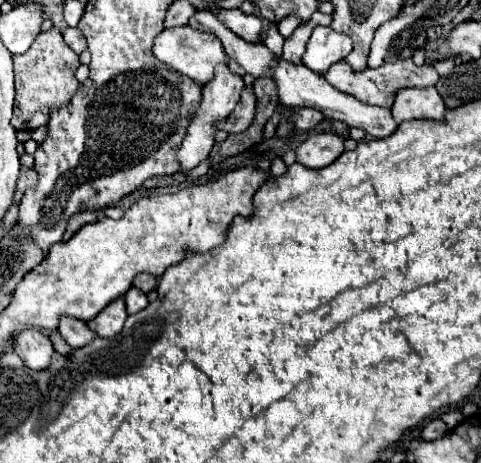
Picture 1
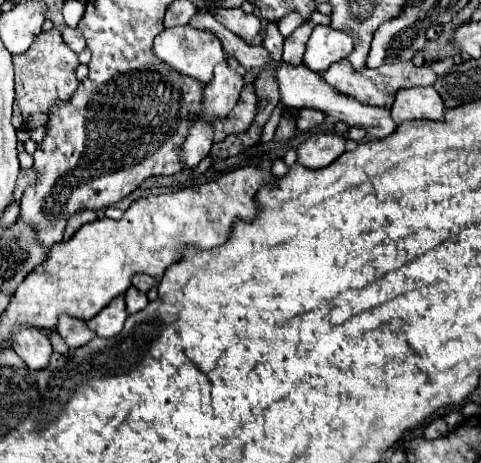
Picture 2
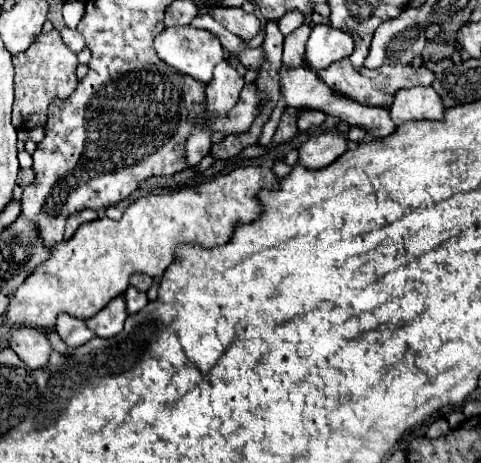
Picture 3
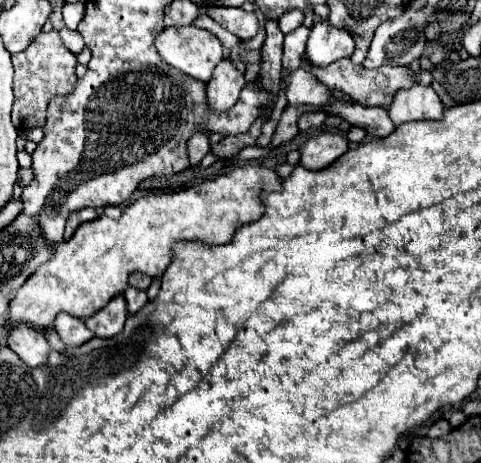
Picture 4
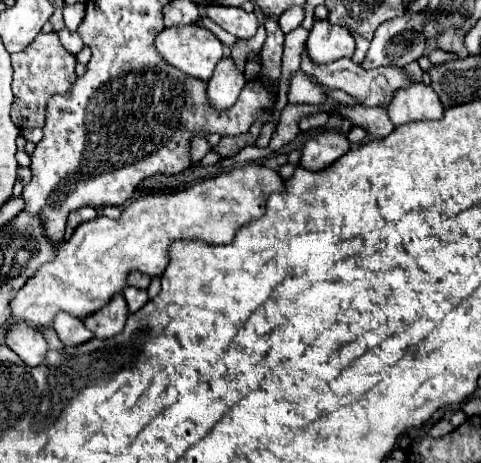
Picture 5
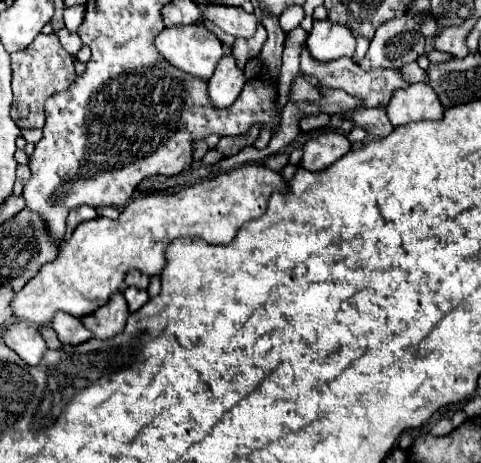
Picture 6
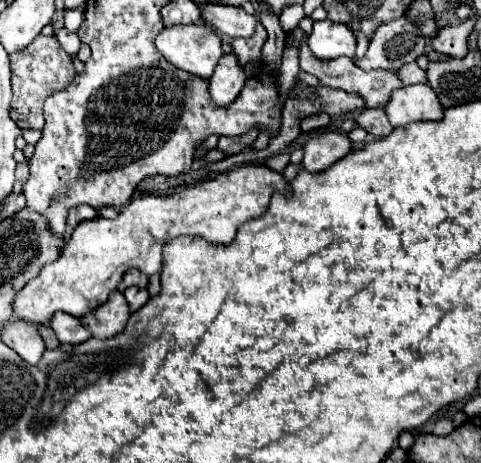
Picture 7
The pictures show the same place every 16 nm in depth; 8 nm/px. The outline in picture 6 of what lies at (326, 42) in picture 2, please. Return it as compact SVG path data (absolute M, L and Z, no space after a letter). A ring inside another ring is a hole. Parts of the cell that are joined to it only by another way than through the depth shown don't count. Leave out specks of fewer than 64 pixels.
M330 20L314 22L314 28L312 28L306 44L308 44L312 56L320 62L336 60L342 56L352 58L354 50L356 50L356 38L352 36L352 32L346 26L334 24Z

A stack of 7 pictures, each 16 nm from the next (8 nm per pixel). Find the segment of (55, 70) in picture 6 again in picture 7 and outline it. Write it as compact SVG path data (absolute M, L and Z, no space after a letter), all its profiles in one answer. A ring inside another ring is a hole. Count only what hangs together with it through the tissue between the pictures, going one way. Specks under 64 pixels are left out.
M36 36L28 48L22 52L10 54L10 70L12 70L12 108L10 116L20 128L40 130L44 124L42 104L48 94L64 90L72 78L76 76L70 56L60 48L54 36Z

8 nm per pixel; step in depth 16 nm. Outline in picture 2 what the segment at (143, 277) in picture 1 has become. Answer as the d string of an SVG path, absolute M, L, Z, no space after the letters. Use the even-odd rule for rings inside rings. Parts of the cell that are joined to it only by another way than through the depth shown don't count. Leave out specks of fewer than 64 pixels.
M136 274L136 276L132 276L132 286L142 292L148 292L154 286L154 278L148 274Z

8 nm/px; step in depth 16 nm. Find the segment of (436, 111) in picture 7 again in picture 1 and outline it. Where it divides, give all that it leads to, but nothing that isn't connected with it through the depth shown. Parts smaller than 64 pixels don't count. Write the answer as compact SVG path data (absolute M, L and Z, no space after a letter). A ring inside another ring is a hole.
M434 86L404 88L396 94L396 100L392 104L392 118L398 124L406 120L416 120L416 118L444 120L444 112L446 112L446 106Z

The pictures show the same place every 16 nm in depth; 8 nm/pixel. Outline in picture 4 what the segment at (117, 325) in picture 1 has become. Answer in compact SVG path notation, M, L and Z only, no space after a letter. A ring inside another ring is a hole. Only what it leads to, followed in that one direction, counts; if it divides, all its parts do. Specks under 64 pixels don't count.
M122 294L114 296L100 312L96 312L94 316L86 318L84 324L98 336L98 338L112 338L116 336L122 328L124 322L128 318L128 310L126 310L126 300Z

